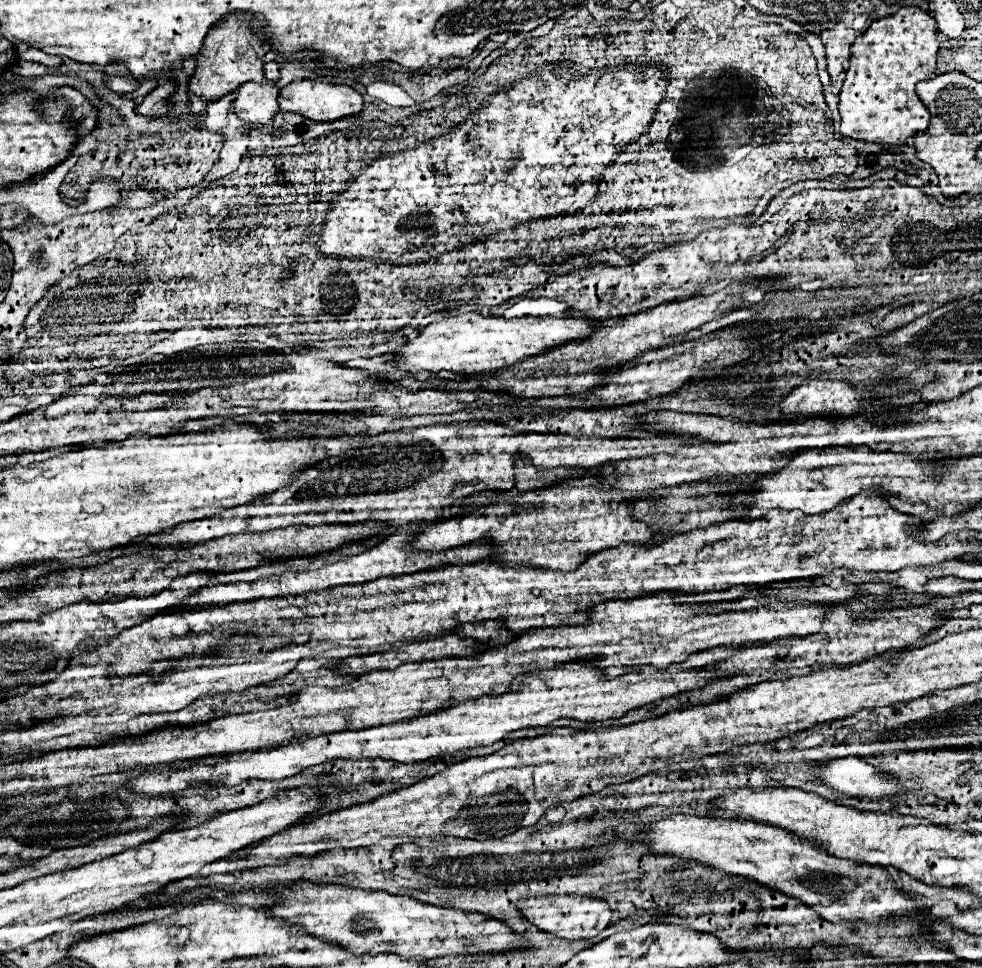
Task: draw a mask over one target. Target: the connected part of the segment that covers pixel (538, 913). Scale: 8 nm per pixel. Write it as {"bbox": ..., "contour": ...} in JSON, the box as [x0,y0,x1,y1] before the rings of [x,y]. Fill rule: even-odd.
{"bbox":[517,896,611,940],"contour":[[[543,896],[543,898],[527,898],[517,902],[521,914],[533,922],[539,930],[545,932],[553,932],[561,938],[567,940],[587,940],[597,936],[605,926],[609,926],[611,922],[611,908],[607,906],[607,902],[599,900],[599,898],[587,898],[587,896]]]}

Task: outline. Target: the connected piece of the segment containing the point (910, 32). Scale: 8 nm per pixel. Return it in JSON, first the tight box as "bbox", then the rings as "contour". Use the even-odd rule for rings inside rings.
{"bbox":[839,6,939,144],"contour":[[[903,6],[891,16],[873,20],[871,26],[861,36],[857,36],[851,46],[851,66],[839,92],[841,134],[867,142],[905,144],[909,136],[925,132],[925,128],[929,126],[929,112],[915,94],[915,84],[919,80],[929,80],[931,76],[935,76],[937,50],[939,40],[935,20],[919,6]]]}

